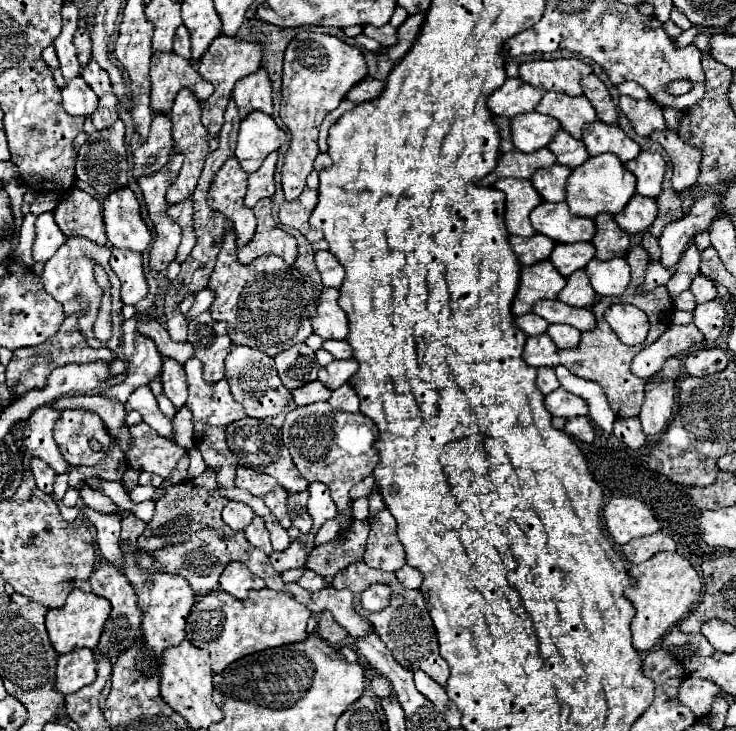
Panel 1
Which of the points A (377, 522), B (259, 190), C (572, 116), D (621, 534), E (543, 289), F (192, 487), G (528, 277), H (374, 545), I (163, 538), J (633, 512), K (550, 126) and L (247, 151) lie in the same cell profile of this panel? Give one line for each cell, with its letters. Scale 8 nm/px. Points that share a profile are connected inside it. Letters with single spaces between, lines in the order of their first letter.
A H
B
C
D J
E G
F I
K
L

